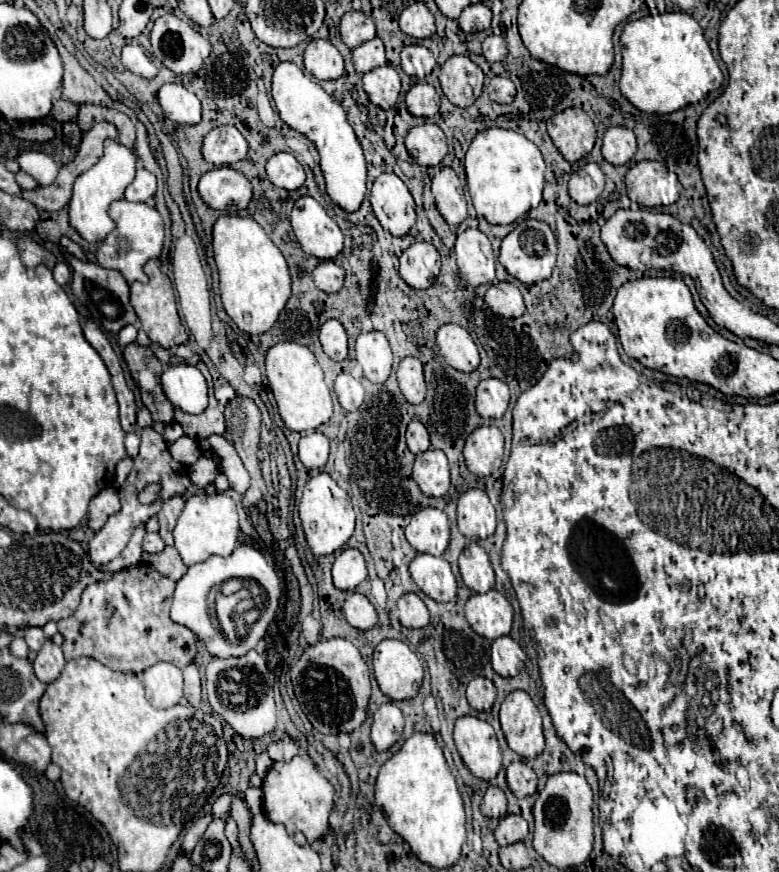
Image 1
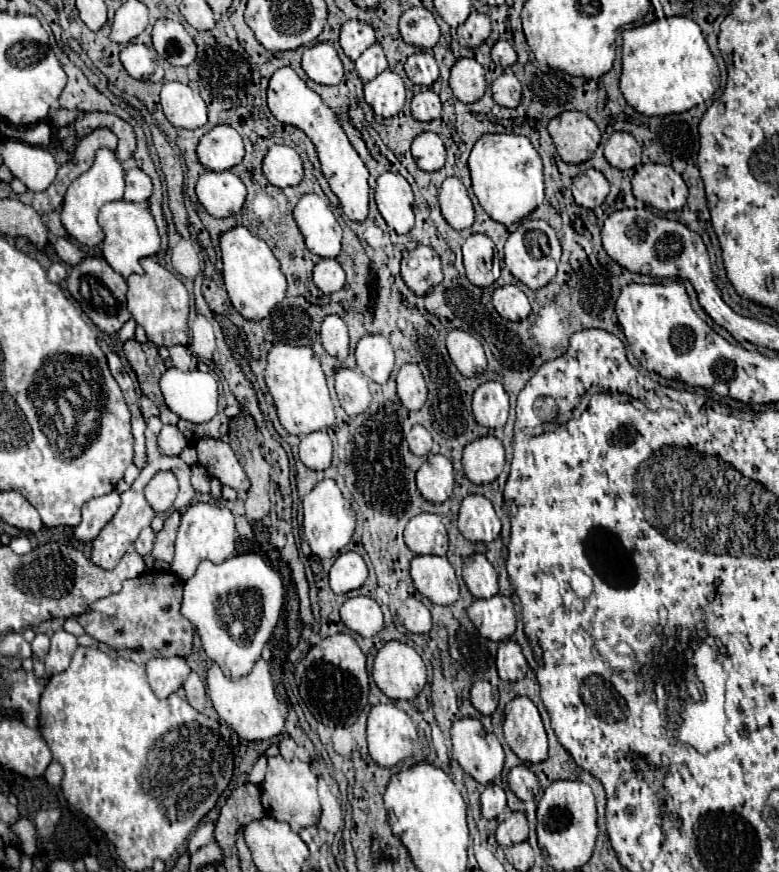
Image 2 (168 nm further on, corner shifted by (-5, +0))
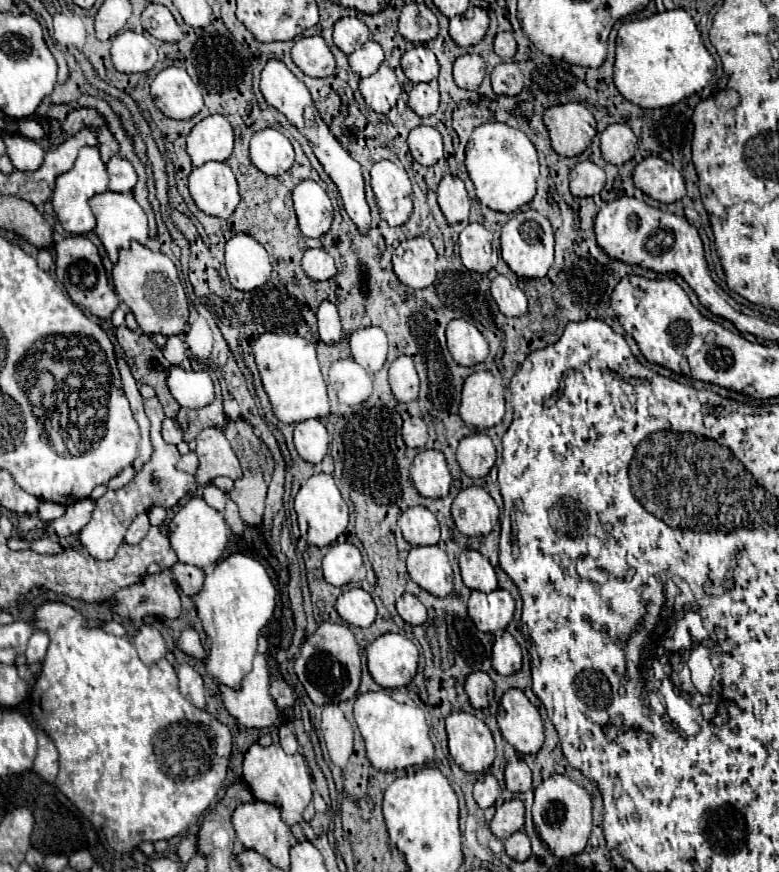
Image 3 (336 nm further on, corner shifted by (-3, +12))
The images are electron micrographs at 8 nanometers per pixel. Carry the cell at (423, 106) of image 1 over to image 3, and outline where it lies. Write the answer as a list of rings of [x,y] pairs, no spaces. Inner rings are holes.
[[[437,82],[427,84],[415,84],[409,92],[409,108],[417,116],[431,116],[439,108],[439,88]]]

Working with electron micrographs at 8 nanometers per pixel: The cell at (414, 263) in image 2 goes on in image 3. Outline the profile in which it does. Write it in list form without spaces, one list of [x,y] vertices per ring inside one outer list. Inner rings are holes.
[[[411,238],[399,244],[393,254],[395,276],[415,290],[427,288],[435,282],[437,252],[427,238]]]

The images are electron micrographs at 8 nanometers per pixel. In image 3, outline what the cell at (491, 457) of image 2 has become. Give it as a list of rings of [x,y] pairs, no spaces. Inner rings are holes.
[[[481,432],[463,438],[457,448],[457,462],[473,480],[487,476],[495,464],[495,446],[491,438]]]

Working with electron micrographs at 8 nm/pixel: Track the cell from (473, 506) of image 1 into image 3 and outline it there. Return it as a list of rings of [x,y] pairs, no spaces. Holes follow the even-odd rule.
[[[471,486],[457,494],[451,506],[451,516],[461,534],[481,538],[495,528],[499,520],[499,508],[489,492],[479,486]]]

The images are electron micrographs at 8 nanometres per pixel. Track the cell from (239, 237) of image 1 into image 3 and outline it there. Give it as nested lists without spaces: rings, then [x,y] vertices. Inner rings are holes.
[[[237,234],[227,242],[225,264],[229,282],[243,292],[263,286],[271,274],[269,254],[255,238],[247,234]]]

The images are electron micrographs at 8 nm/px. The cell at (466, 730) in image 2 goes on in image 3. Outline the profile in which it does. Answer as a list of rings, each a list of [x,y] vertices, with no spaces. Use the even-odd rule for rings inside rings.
[[[453,712],[445,722],[455,764],[465,772],[485,772],[495,760],[495,742],[485,722],[467,712]]]

